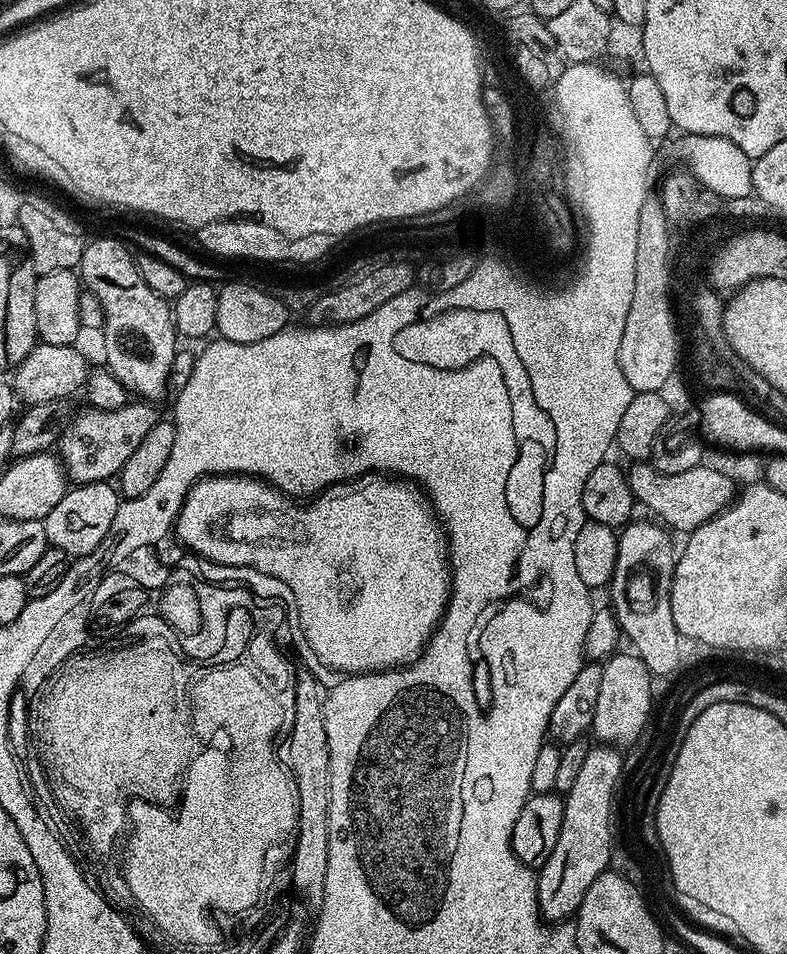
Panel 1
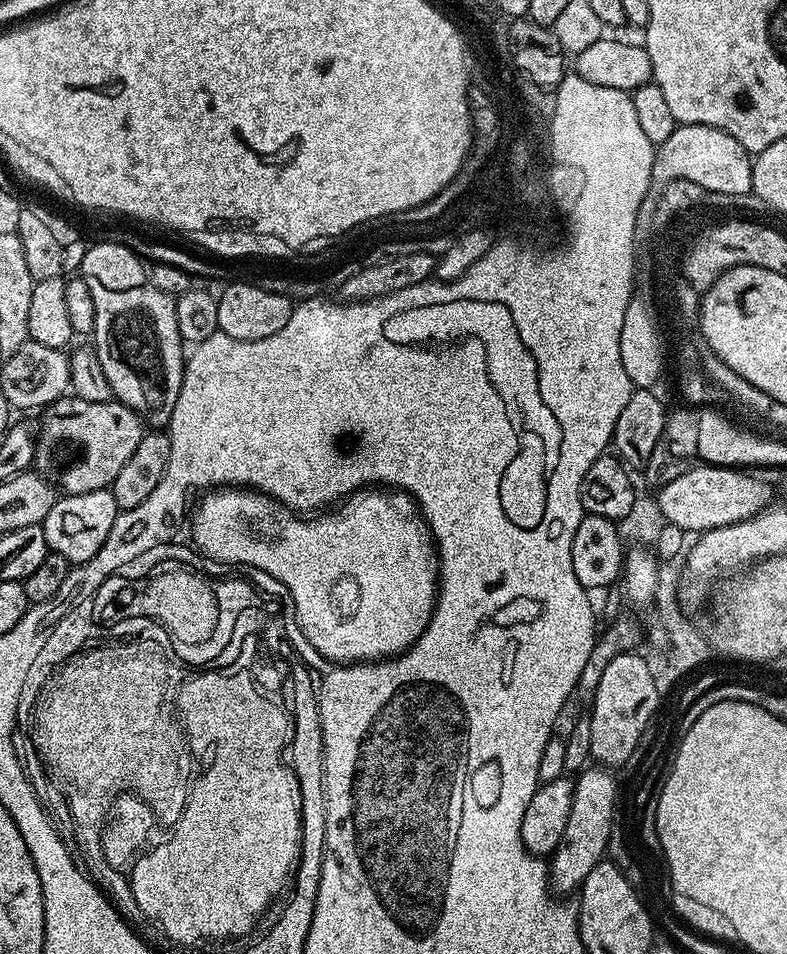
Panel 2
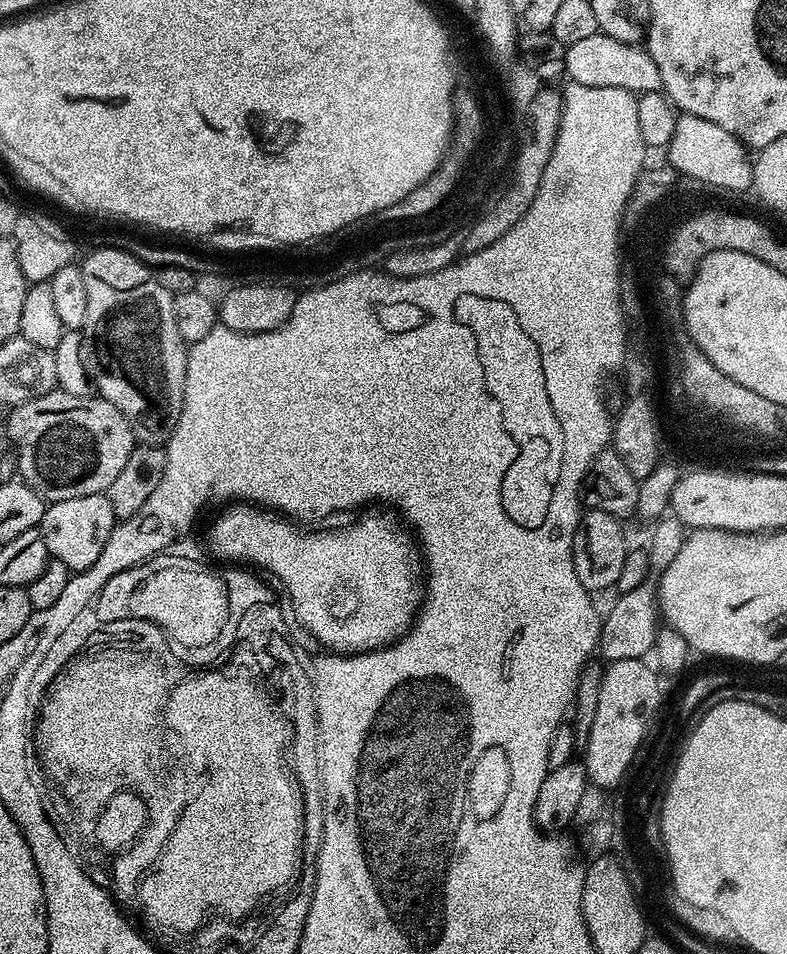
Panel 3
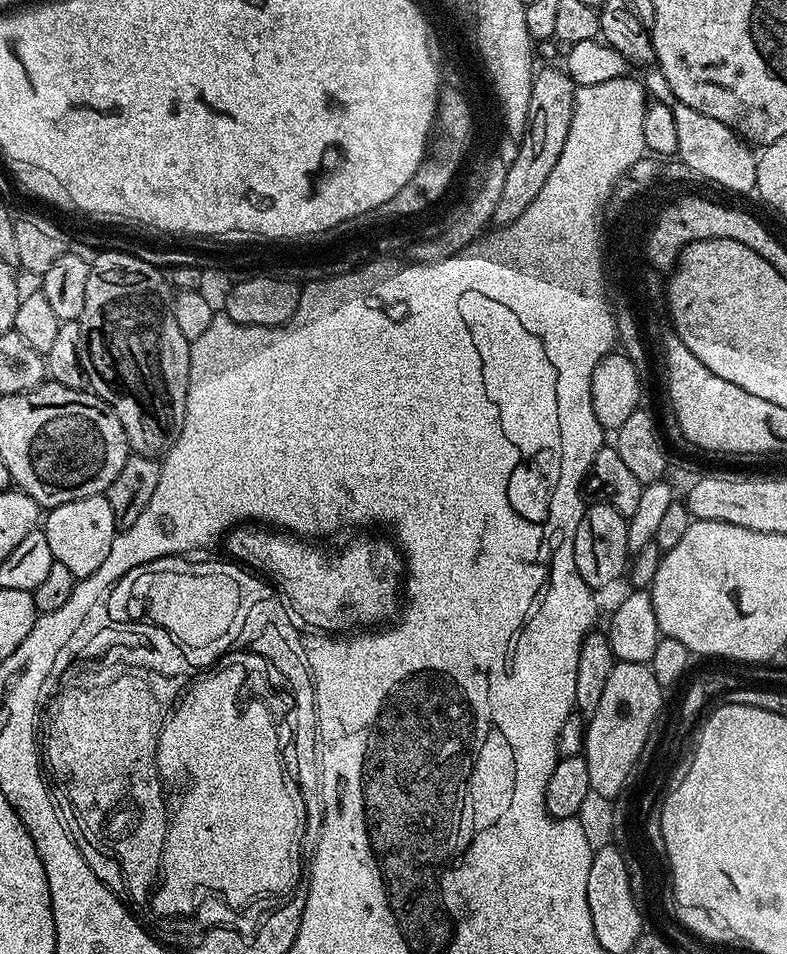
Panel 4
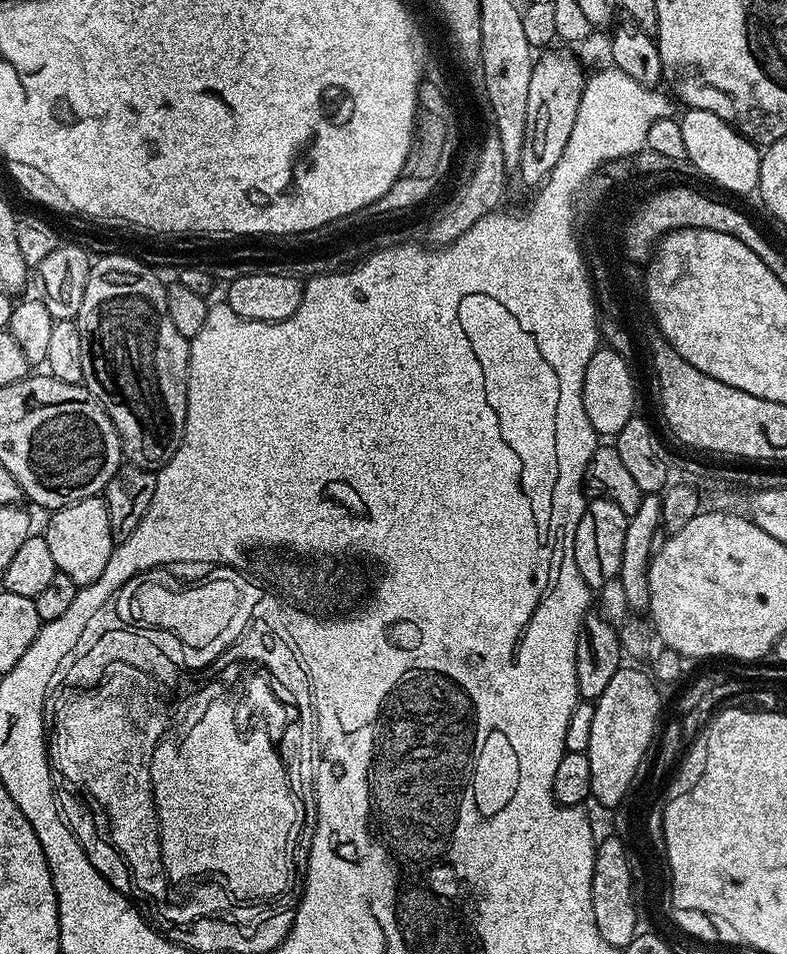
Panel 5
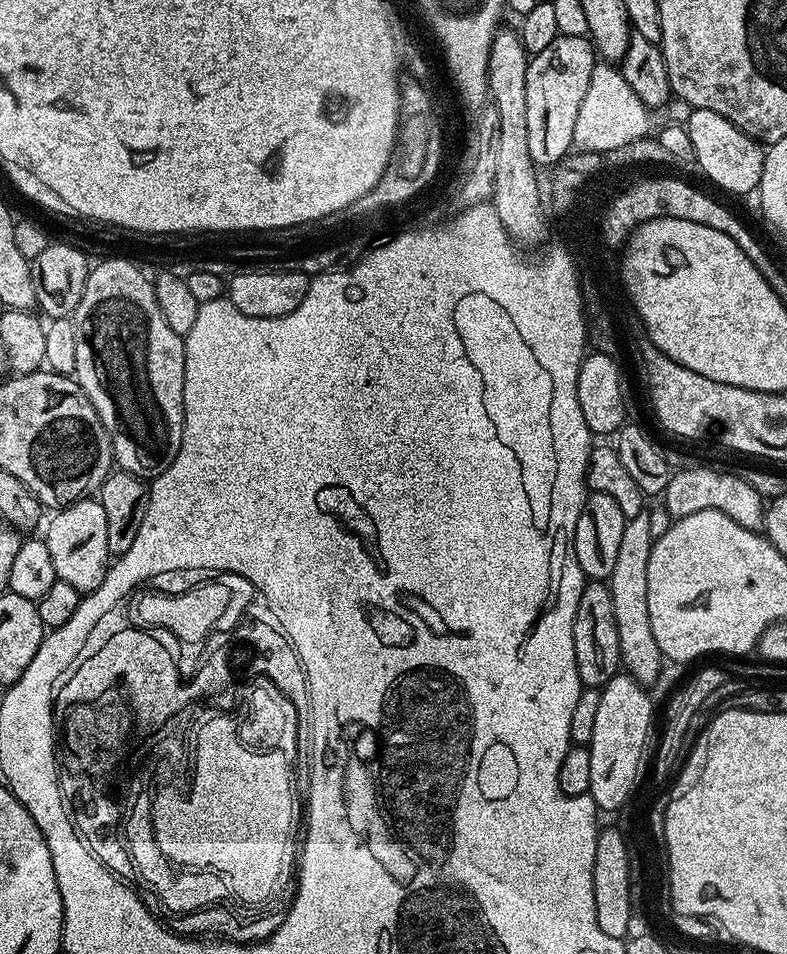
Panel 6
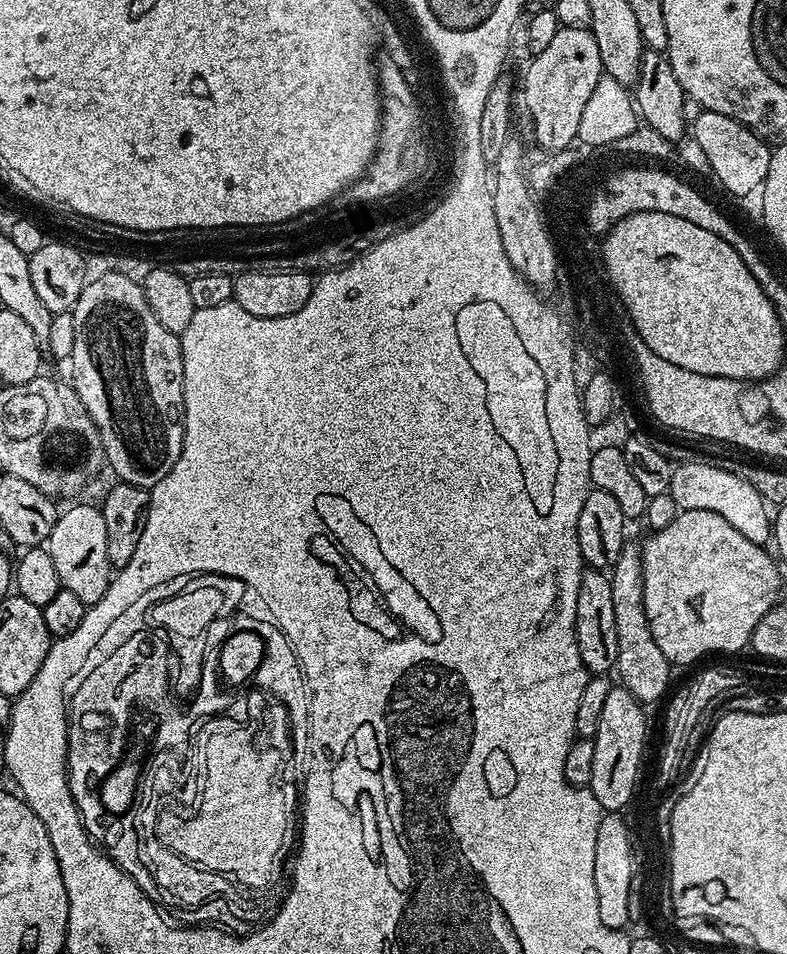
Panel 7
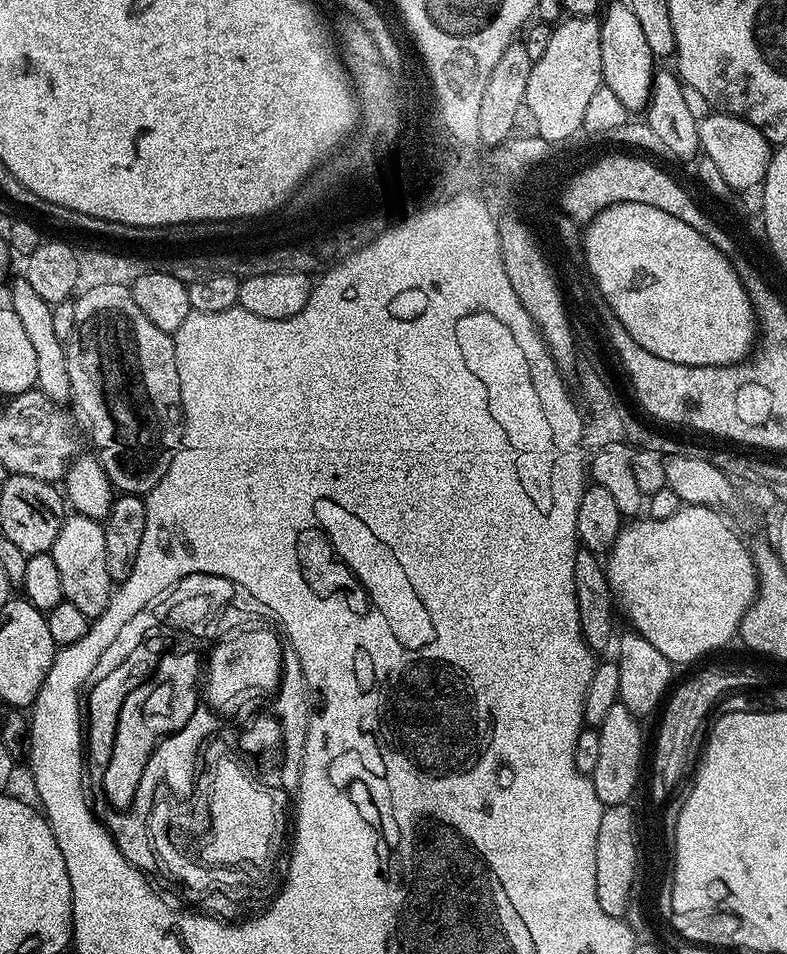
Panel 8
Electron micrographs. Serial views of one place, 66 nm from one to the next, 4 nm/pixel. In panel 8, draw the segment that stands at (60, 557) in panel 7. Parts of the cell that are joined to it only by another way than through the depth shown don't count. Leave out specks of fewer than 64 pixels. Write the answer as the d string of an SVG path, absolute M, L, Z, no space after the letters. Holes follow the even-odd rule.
M72 514L65 519L58 538L54 538L51 551L58 565L58 574L62 577L62 590L65 600L74 602L82 614L90 618L98 617L110 602L114 591L114 582L106 570L106 538L101 521L91 520L88 516Z

